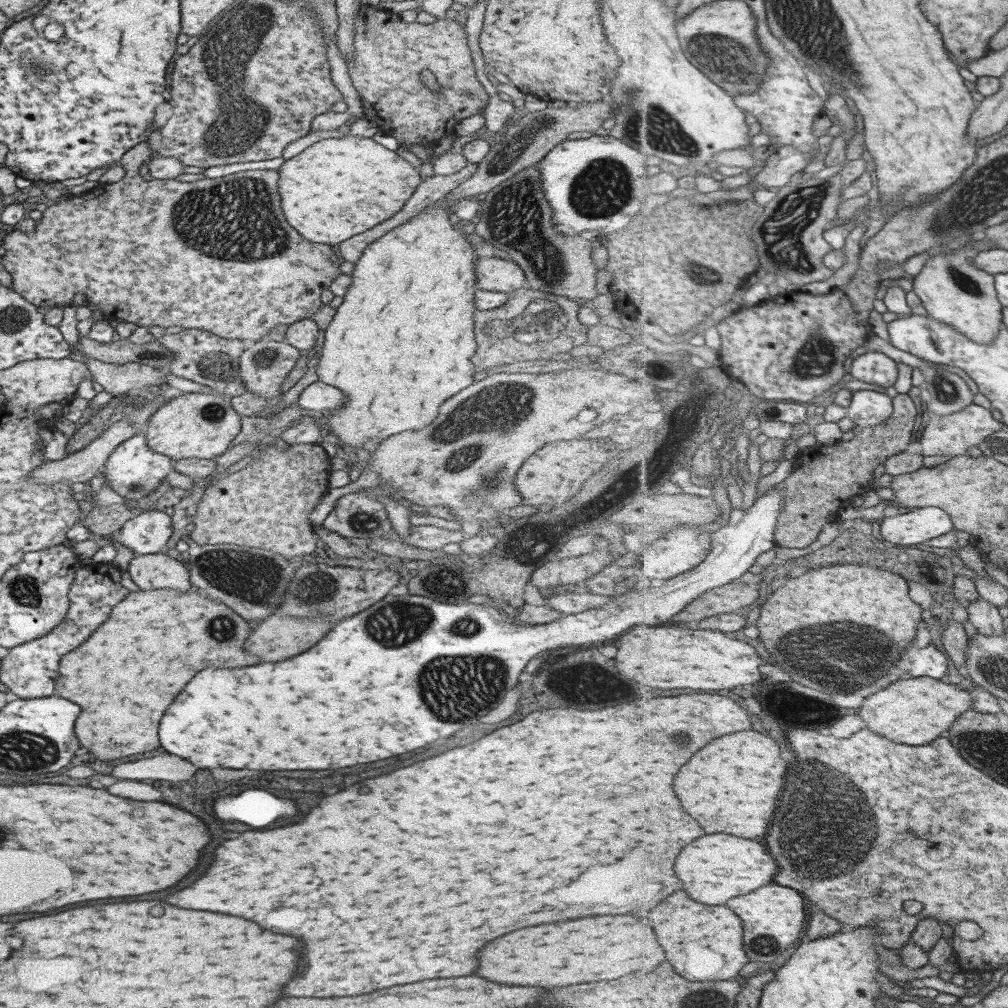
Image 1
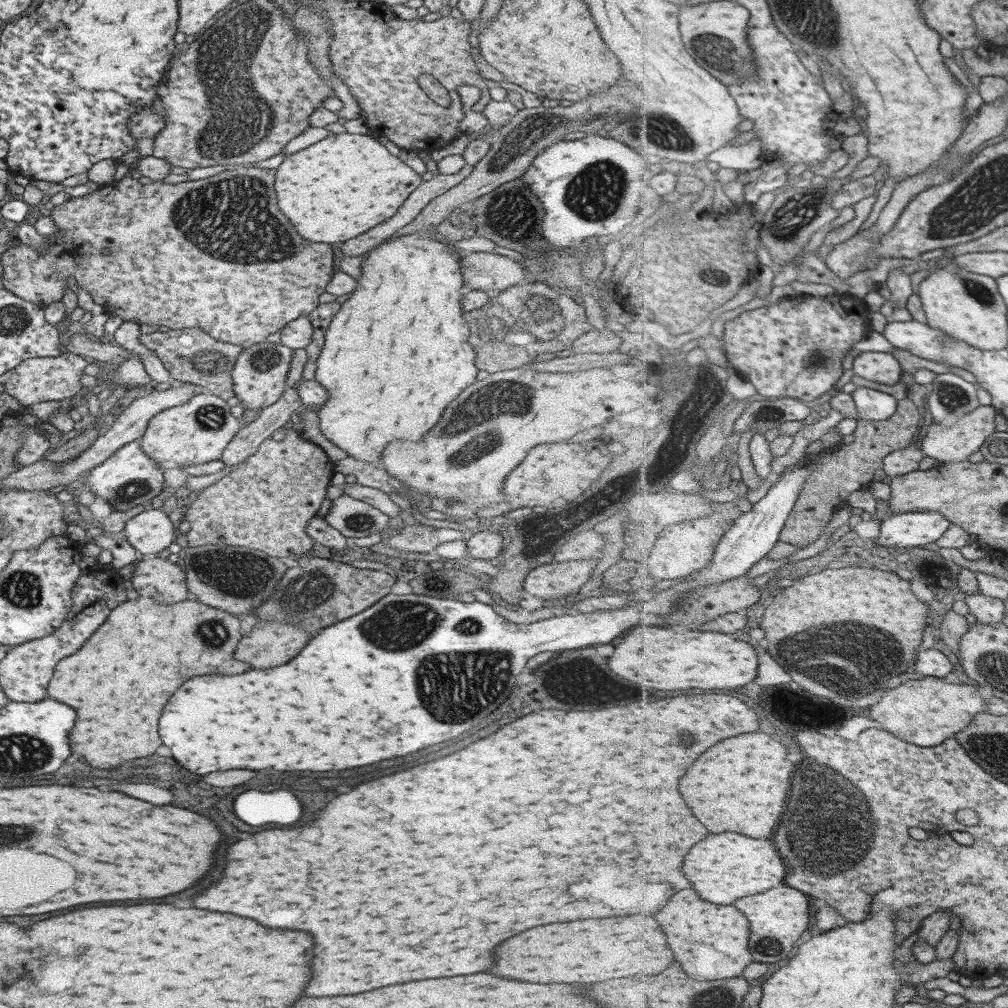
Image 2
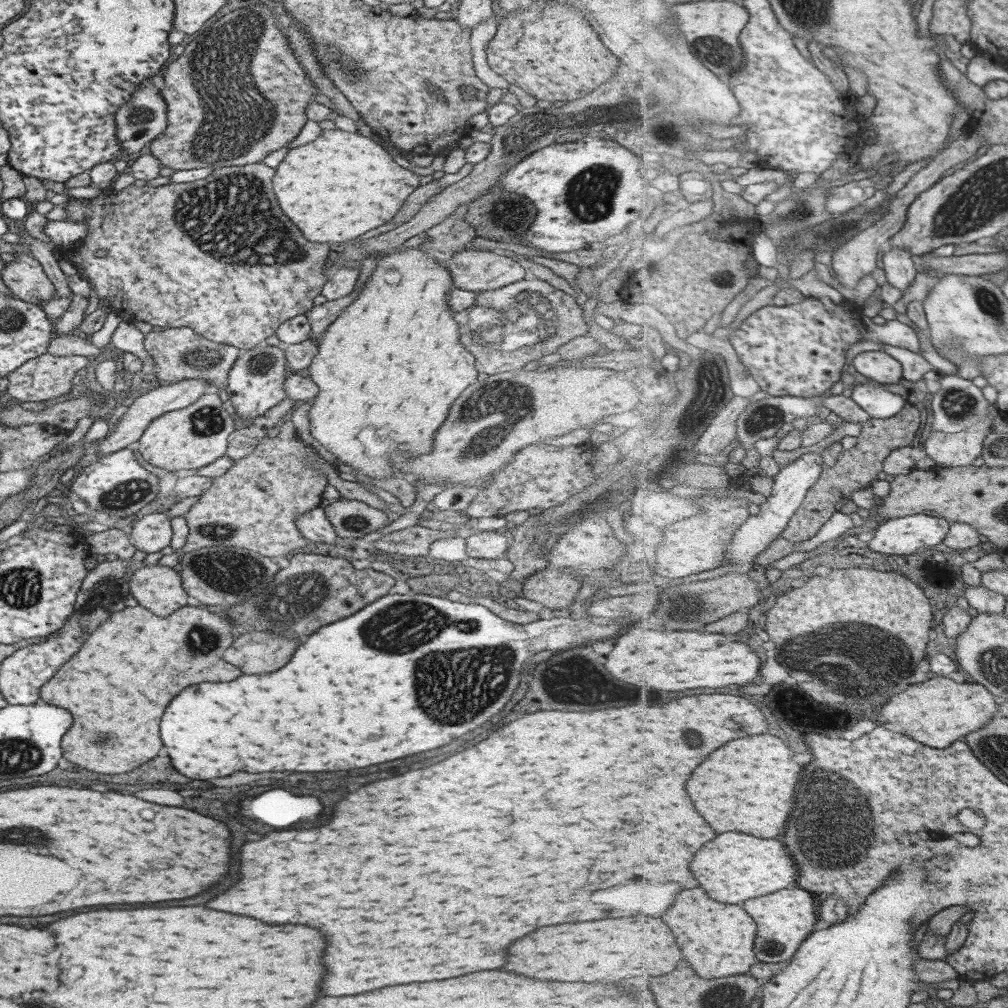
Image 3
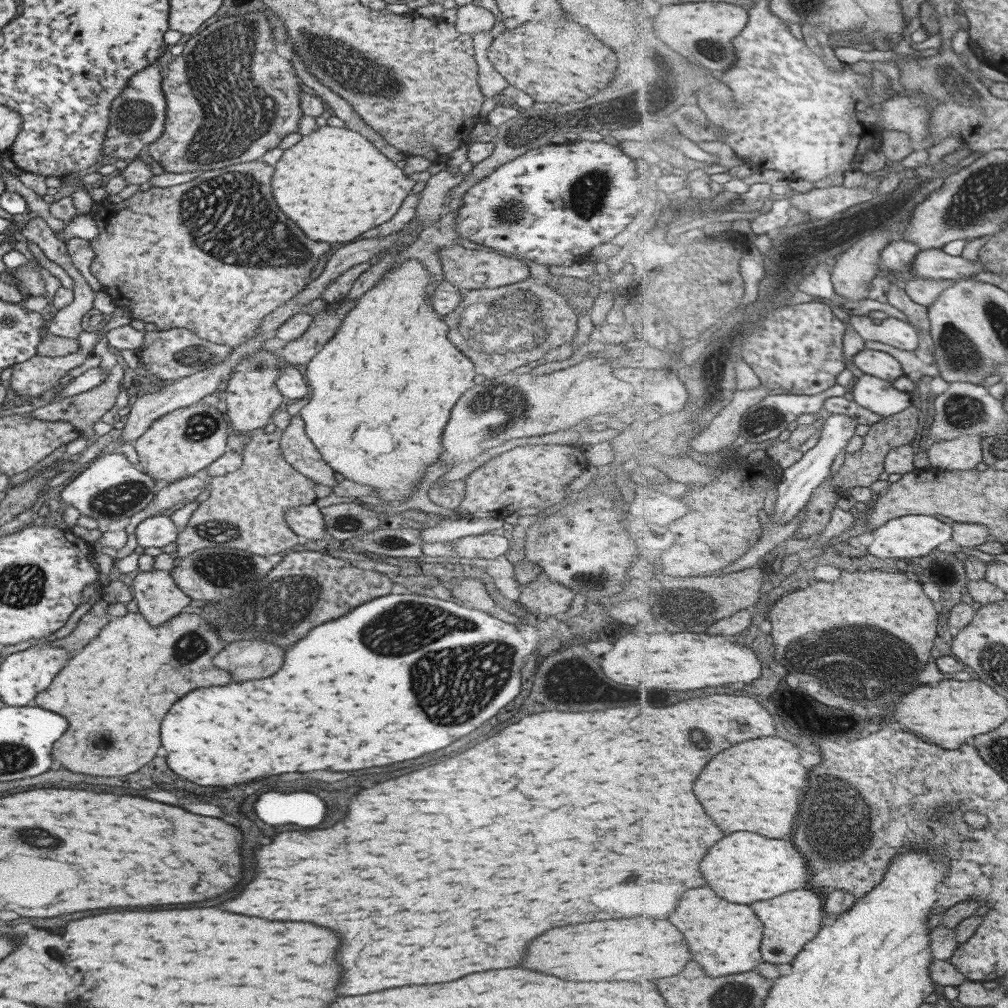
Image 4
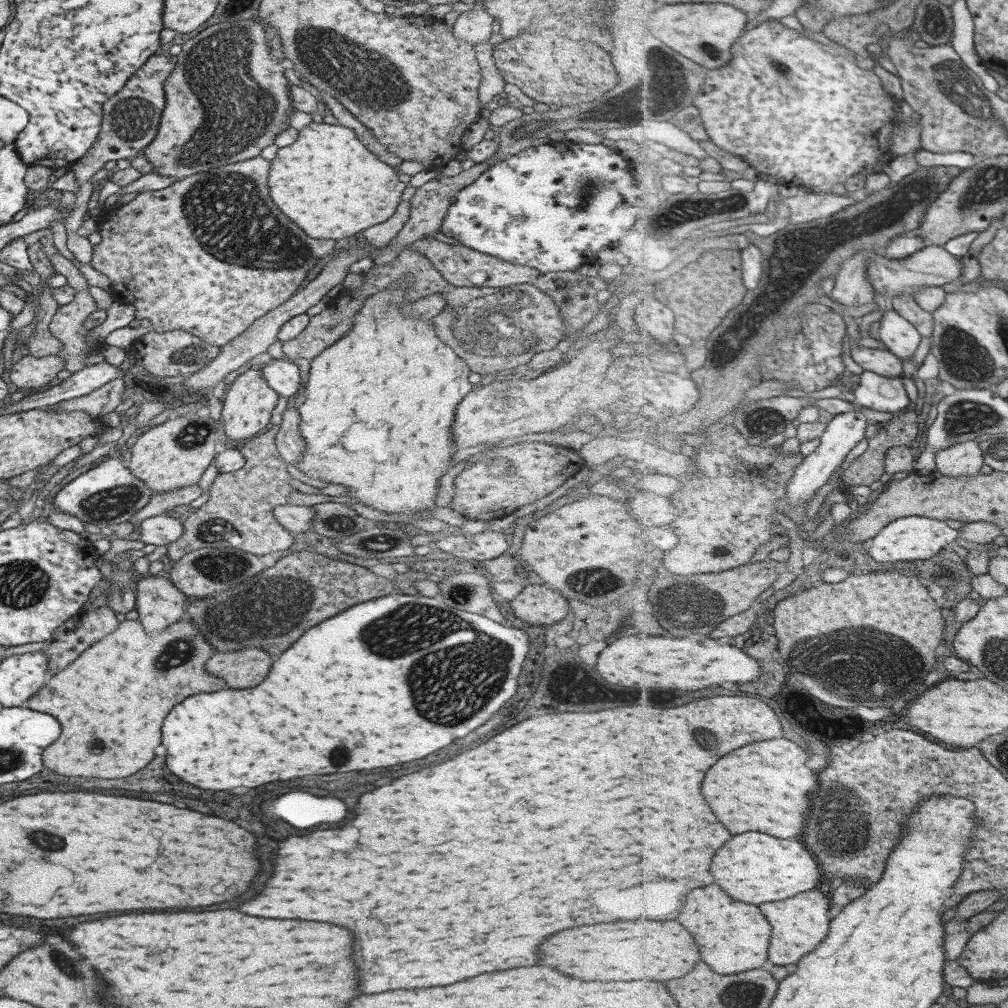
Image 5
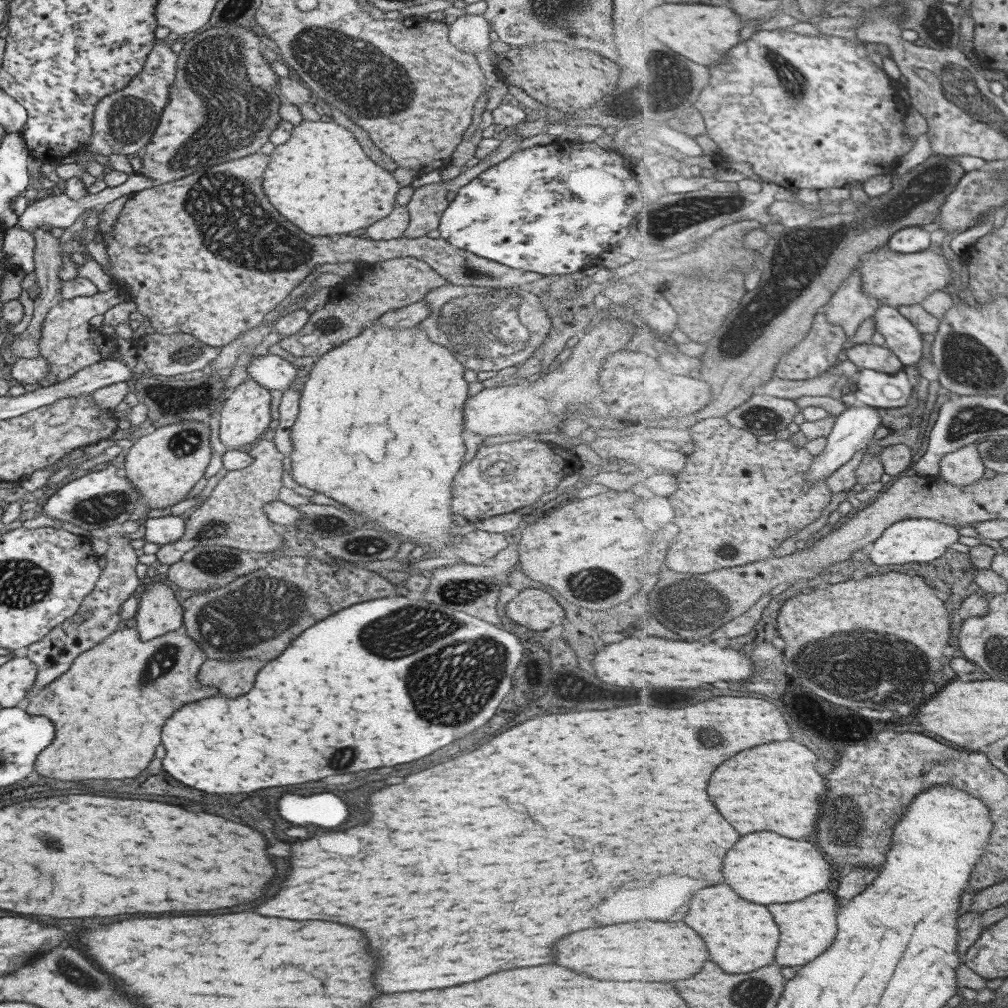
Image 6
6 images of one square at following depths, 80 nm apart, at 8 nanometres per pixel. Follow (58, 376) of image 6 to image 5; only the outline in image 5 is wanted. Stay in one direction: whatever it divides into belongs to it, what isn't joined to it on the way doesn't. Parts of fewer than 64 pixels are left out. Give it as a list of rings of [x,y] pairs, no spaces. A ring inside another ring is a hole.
[[[43,236],[39,239],[41,243],[42,251],[46,252],[46,255],[50,258],[52,262],[52,267],[56,271],[56,274],[62,274],[66,278],[66,284],[72,286],[76,294],[71,299],[71,302],[67,304],[59,305],[51,320],[48,324],[48,331],[50,335],[55,339],[58,339],[60,342],[60,349],[57,351],[55,356],[63,359],[63,365],[65,365],[64,370],[67,372],[76,372],[81,368],[85,367],[85,357],[91,352],[91,347],[88,347],[88,342],[83,339],[84,335],[87,333],[87,330],[82,326],[83,320],[86,317],[90,317],[96,312],[100,312],[97,307],[96,301],[92,298],[92,296],[88,293],[88,284],[85,281],[85,278],[81,273],[79,273],[78,269],[75,269],[76,266],[73,266],[71,263],[63,261],[63,258],[59,253],[57,253],[55,247],[53,246],[53,241],[46,236]]]

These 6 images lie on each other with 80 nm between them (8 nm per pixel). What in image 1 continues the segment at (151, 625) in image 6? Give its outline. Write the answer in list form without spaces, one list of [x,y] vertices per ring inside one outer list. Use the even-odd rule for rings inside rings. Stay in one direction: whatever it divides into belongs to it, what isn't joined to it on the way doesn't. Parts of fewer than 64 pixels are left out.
[[[162,553],[135,555],[126,571],[138,590],[173,588],[185,592],[191,589],[183,562]]]

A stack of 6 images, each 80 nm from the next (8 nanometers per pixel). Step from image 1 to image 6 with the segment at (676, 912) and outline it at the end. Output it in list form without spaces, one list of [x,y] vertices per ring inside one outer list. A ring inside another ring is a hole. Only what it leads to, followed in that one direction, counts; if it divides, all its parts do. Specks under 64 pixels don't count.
[[[729,884],[711,886],[695,894],[685,922],[691,928],[699,930],[703,938],[707,938],[713,960],[731,974],[748,974],[773,965],[779,938],[782,936],[781,929],[767,906],[759,906],[741,898]]]

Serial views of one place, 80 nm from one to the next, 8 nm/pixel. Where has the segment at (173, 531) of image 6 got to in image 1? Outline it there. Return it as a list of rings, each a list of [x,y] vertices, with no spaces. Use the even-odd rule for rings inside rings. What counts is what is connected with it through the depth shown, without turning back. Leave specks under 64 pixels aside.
[[[157,509],[137,514],[137,516],[131,517],[127,522],[124,522],[118,530],[118,543],[132,550],[135,555],[159,553],[159,550],[167,544],[169,536],[171,536],[170,521],[170,516]]]

